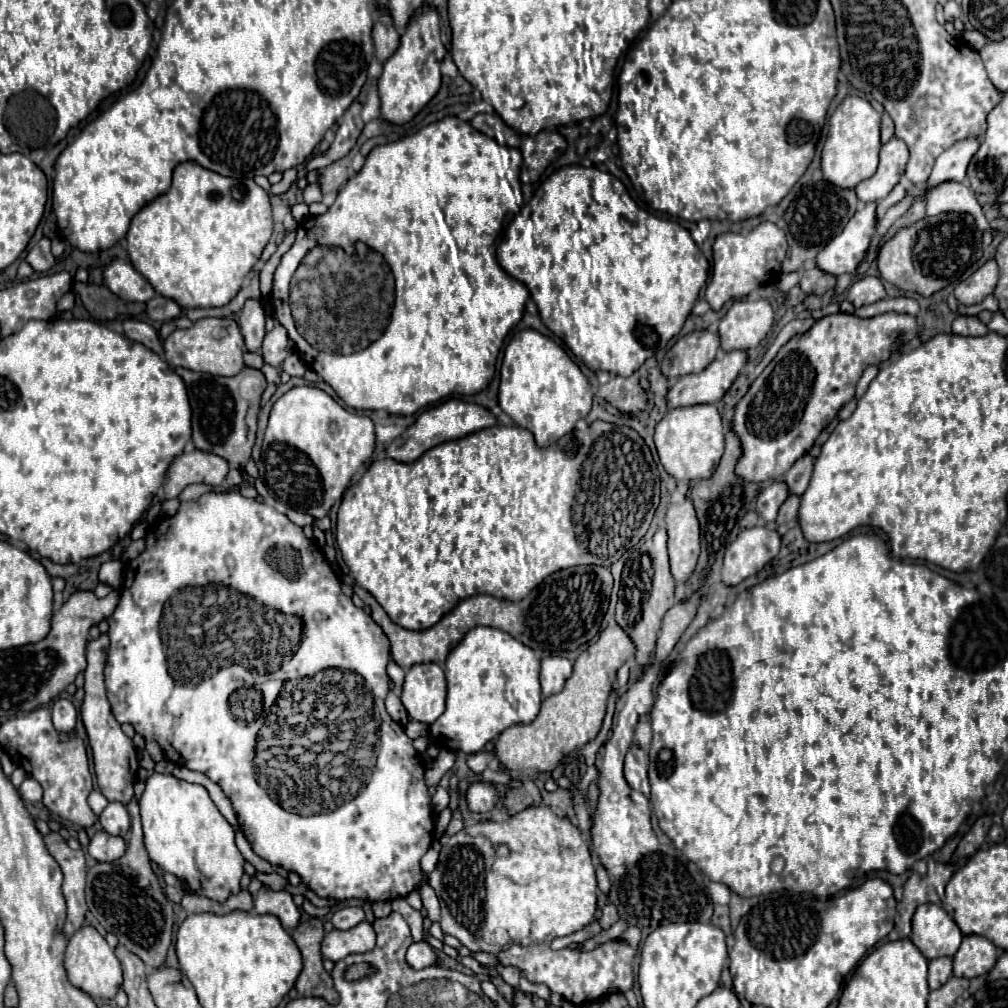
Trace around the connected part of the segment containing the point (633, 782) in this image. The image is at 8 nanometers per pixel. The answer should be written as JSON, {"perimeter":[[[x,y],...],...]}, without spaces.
{"perimeter":[[[631,746],[625,756],[625,780],[633,790],[639,790],[641,782],[647,778],[649,758],[647,752],[643,752],[637,746]]]}

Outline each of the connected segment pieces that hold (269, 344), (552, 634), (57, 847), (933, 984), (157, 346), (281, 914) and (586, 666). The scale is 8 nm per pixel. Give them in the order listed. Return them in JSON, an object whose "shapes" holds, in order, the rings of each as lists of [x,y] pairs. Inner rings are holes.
{"shapes":[[[[275,324],[275,328],[271,332],[267,332],[263,346],[261,346],[263,362],[279,368],[283,364],[283,360],[289,356],[287,342],[289,342],[289,338],[287,338],[285,328],[281,328],[281,324]]],[[[573,566],[559,570],[547,576],[537,588],[533,588],[523,600],[509,602],[499,600],[489,594],[477,594],[461,600],[451,612],[447,612],[437,624],[427,630],[405,630],[389,620],[385,610],[379,602],[361,586],[353,582],[353,576],[345,576],[345,584],[353,586],[355,594],[371,608],[373,620],[383,628],[391,642],[391,656],[393,660],[407,670],[413,664],[423,662],[443,662],[447,654],[463,640],[463,636],[475,626],[493,626],[509,632],[513,638],[519,638],[523,644],[531,646],[539,658],[547,654],[561,654],[565,650],[577,650],[579,646],[587,644],[593,636],[599,634],[601,620],[609,606],[609,596],[613,588],[611,570],[605,566]]],[[[49,832],[43,836],[49,854],[57,860],[63,870],[63,896],[67,900],[67,920],[63,924],[63,934],[69,938],[85,920],[85,854],[83,850],[71,850],[67,842],[57,834]]],[[[933,958],[929,960],[929,988],[935,990],[943,986],[953,976],[951,958]]],[[[131,318],[129,320],[123,320],[123,332],[125,332],[125,336],[129,336],[129,340],[137,340],[137,342],[145,344],[147,348],[151,348],[153,352],[163,354],[159,336],[157,336],[155,328],[151,328],[147,322],[131,320]]],[[[263,886],[255,898],[255,912],[277,916],[285,930],[293,930],[299,924],[299,916],[301,916],[293,902],[293,896],[287,890],[275,892],[267,886]]],[[[607,626],[595,644],[591,644],[585,652],[575,660],[575,668],[571,678],[565,682],[559,694],[551,694],[541,702],[541,710],[531,724],[513,724],[503,736],[499,736],[495,744],[495,754],[499,762],[517,772],[525,772],[529,768],[537,768],[541,772],[551,772],[559,766],[561,758],[597,736],[601,730],[601,722],[607,708],[607,698],[611,694],[611,680],[615,680],[617,668],[621,668],[631,656],[635,656],[635,644],[625,634],[621,626]],[[601,638],[611,638],[603,642]]]]}

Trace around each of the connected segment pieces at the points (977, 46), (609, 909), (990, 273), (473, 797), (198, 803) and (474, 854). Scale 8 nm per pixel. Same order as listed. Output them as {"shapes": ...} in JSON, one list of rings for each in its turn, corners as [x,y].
{"shapes":[[[[975,29],[966,30],[962,35],[962,39],[967,46],[970,44],[970,47],[977,51],[981,50],[983,45],[988,42],[987,38]]],[[[607,900],[607,904],[603,906],[603,916],[601,916],[601,920],[599,920],[599,924],[601,924],[601,928],[603,930],[607,930],[611,924],[615,924],[619,920],[619,912],[617,912],[617,906],[613,904],[613,902],[609,902]]],[[[987,260],[977,272],[973,272],[967,280],[963,280],[955,288],[955,298],[965,306],[981,304],[985,300],[985,296],[989,296],[995,290],[997,278],[999,278],[997,262]]],[[[477,782],[469,786],[469,790],[465,792],[465,800],[471,812],[491,812],[499,802],[499,792],[491,784]]],[[[153,772],[147,778],[147,786],[145,792],[141,794],[139,806],[141,806],[141,820],[145,832],[145,848],[155,864],[159,864],[165,872],[185,880],[189,892],[199,896],[209,896],[217,902],[225,902],[231,894],[239,892],[239,880],[243,876],[245,860],[235,846],[235,830],[221,816],[221,812],[217,810],[217,806],[213,804],[213,800],[209,798],[203,786],[179,780],[173,774]]],[[[529,806],[521,812],[517,812],[515,816],[503,820],[503,822],[493,822],[493,820],[487,820],[487,822],[477,822],[477,824],[469,824],[465,826],[461,832],[457,832],[455,836],[451,836],[443,848],[441,848],[441,854],[439,854],[439,862],[437,862],[437,868],[427,876],[427,884],[435,890],[439,902],[441,902],[441,930],[443,934],[451,934],[455,936],[461,944],[465,944],[469,950],[477,952],[489,952],[489,954],[497,954],[499,950],[503,950],[507,944],[511,942],[517,942],[517,944],[523,944],[523,946],[529,946],[529,944],[541,944],[541,942],[551,942],[553,938],[559,938],[559,936],[567,936],[567,934],[573,934],[577,930],[581,930],[583,926],[587,926],[589,922],[593,922],[593,916],[595,916],[595,908],[597,908],[597,880],[595,880],[595,868],[593,868],[593,860],[591,860],[591,852],[589,852],[589,846],[587,842],[583,840],[581,832],[577,826],[571,824],[569,818],[561,818],[557,816],[549,806]]]]}

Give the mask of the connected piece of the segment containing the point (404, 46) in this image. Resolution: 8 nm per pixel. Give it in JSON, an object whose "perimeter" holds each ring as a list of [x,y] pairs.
{"perimeter":[[[421,6],[411,18],[397,52],[383,64],[383,74],[379,78],[381,94],[381,116],[393,124],[409,122],[439,90],[441,86],[441,60],[445,56],[445,46],[441,42],[439,14],[433,6]]]}

